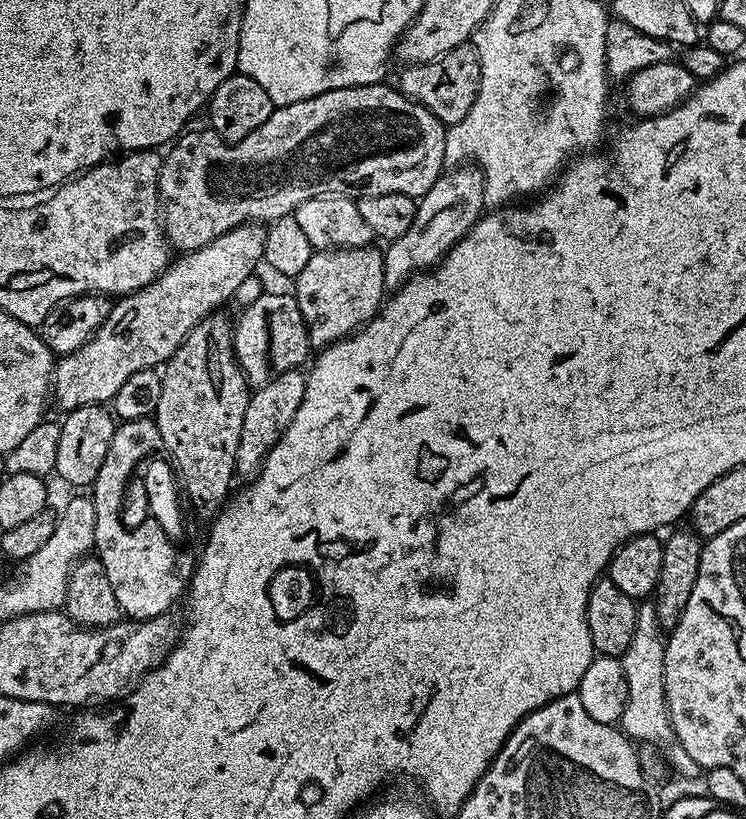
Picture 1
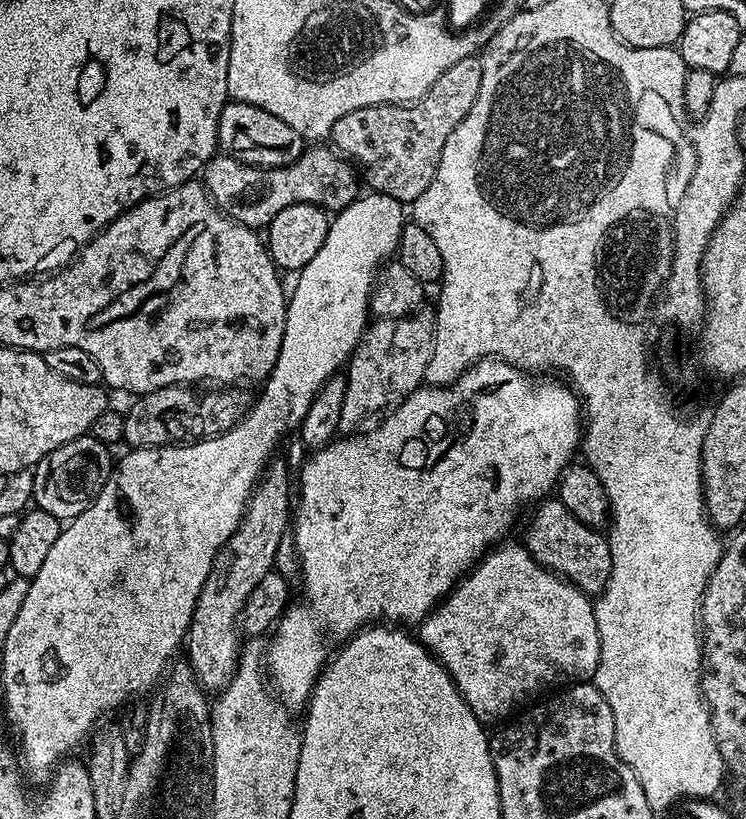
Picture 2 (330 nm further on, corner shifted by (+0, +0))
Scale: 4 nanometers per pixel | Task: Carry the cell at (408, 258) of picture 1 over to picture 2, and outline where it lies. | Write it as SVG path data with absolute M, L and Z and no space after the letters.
M416 314L373 319L365 327L360 343L350 357L352 366L346 371L348 386L342 402L341 429L348 430L351 424L363 418L364 412L376 412L384 407L387 409L388 400L403 398L423 385L424 371L434 354L435 341L431 319L419 320Z

